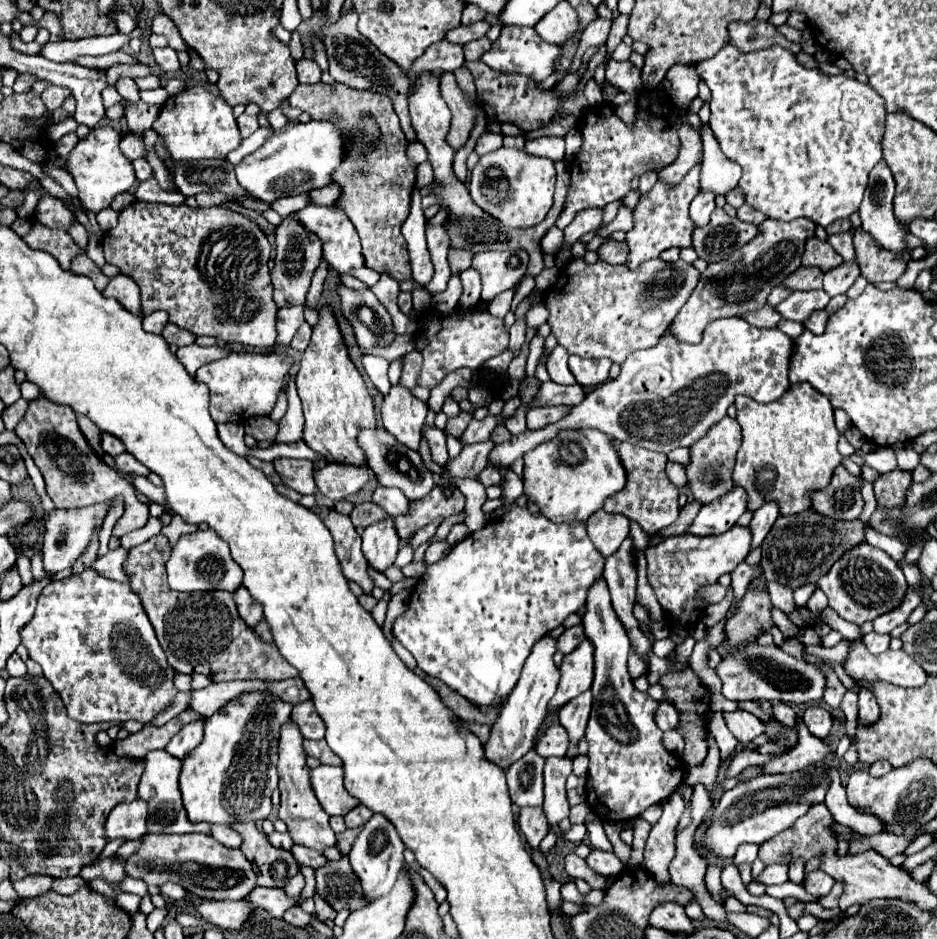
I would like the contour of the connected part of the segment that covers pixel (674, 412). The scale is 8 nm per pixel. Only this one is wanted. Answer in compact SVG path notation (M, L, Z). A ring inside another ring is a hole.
M740 317L712 321L698 345L678 341L668 327L658 345L634 351L622 363L618 379L588 393L588 397L572 409L564 419L538 431L524 431L506 443L500 443L488 455L496 467L508 467L524 453L556 437L562 429L600 429L650 451L672 451L676 447L694 445L704 433L726 415L736 395L746 395L758 403L772 403L788 389L788 355L792 339L778 329L756 329Z

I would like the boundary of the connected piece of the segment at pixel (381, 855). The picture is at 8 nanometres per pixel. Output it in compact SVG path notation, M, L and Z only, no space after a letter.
M374 815L360 831L360 835L356 837L352 851L348 853L350 863L354 873L360 877L364 895L368 897L368 901L374 901L376 897L382 897L384 893L388 893L388 889L392 889L392 885L396 883L396 877L400 873L400 869L404 867L404 843L398 837L394 825L384 817L384 815Z

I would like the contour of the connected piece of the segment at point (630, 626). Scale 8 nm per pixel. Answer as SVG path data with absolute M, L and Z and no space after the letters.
M632 537L624 539L620 549L606 559L606 569L604 569L604 581L608 585L610 597L612 597L612 607L622 621L630 643L636 647L636 651L646 657L646 651L652 647L652 643L642 635L638 629L638 621L632 615L634 607L634 595L636 595L636 565L634 565L634 543Z

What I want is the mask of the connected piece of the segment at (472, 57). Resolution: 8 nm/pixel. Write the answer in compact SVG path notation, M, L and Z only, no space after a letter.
M482 37L480 41L470 41L468 45L464 45L466 61L478 61L490 49L490 45L492 45L492 41L488 37Z

